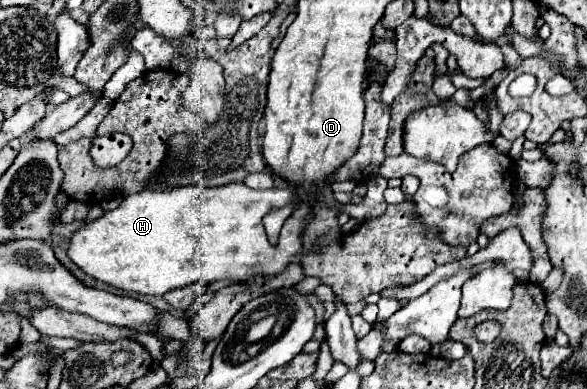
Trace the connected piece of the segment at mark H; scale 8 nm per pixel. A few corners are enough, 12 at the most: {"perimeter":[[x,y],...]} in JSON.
{"perimeter":[[288,188],[126,196],[70,236],[112,288],[162,296],[246,282],[302,252],[308,206],[273,246]]}

